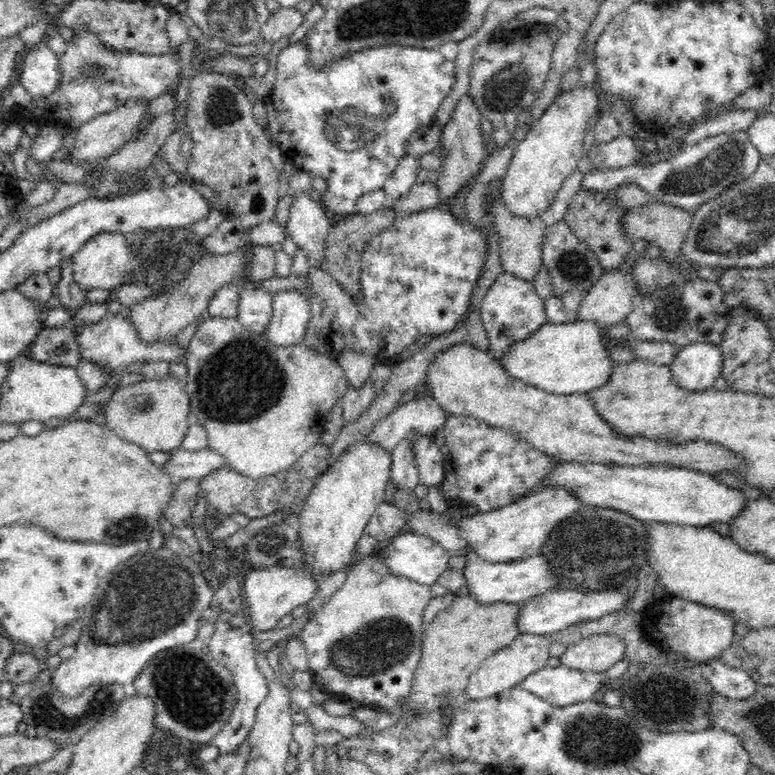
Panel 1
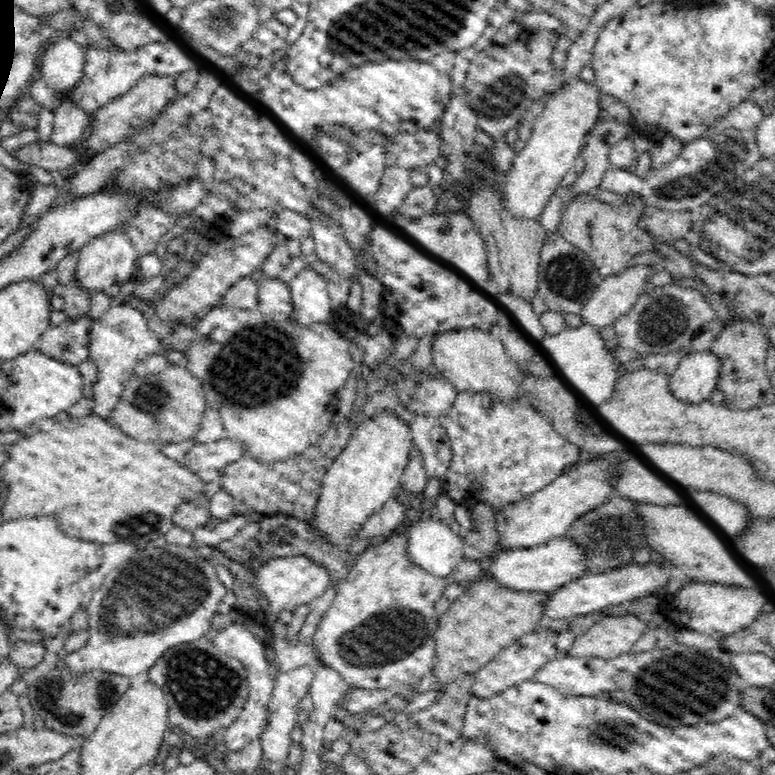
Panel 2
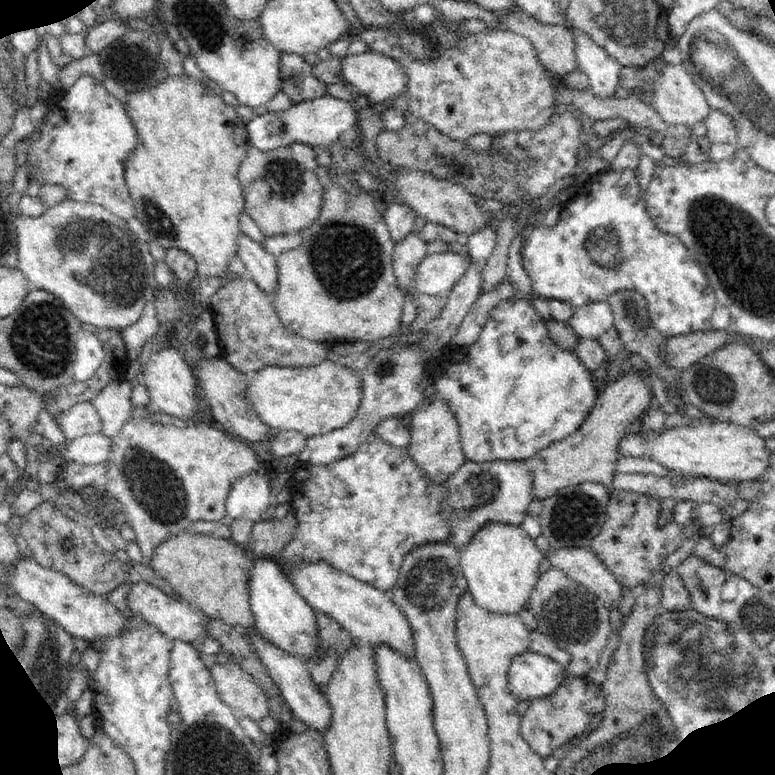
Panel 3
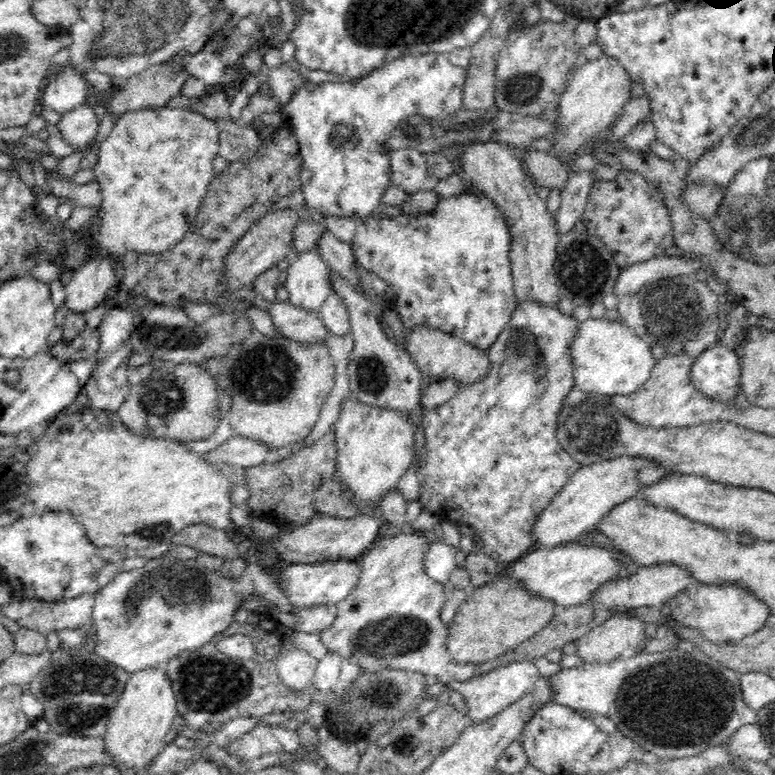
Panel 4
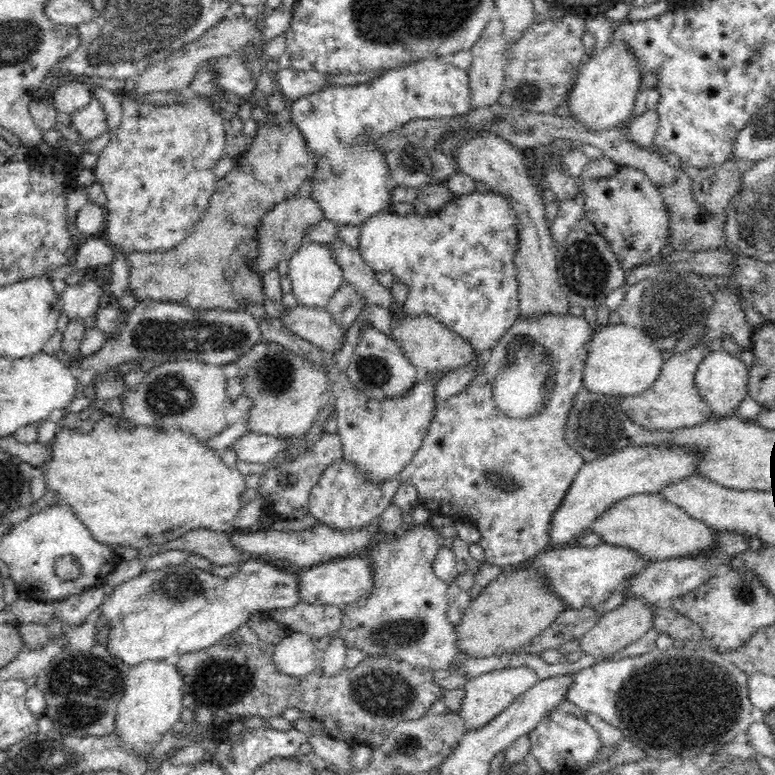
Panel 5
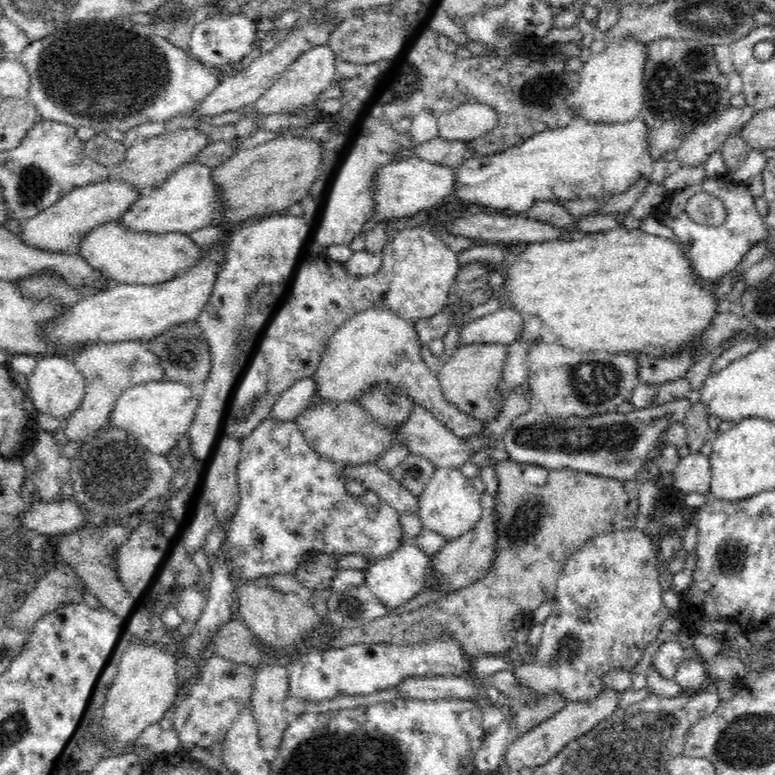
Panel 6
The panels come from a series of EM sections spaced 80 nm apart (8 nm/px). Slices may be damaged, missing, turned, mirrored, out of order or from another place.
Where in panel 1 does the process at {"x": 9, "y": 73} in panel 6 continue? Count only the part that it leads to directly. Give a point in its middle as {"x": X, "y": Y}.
{"x": 733, "y": 684}

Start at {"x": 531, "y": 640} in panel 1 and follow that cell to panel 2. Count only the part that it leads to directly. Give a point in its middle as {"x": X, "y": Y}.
{"x": 519, "y": 663}

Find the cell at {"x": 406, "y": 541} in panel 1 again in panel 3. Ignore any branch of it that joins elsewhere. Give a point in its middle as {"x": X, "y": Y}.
{"x": 249, "y": 497}

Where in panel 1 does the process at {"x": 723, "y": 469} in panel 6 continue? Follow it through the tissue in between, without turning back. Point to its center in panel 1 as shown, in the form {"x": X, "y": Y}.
{"x": 2, "y": 328}

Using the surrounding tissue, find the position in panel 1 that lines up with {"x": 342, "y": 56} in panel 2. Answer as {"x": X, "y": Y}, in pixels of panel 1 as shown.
{"x": 351, "y": 46}

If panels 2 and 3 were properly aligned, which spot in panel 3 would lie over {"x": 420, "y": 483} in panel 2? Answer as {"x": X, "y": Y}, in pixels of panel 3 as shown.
{"x": 299, "y": 450}

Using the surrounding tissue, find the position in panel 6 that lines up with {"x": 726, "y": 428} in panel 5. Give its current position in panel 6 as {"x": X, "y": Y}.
{"x": 55, "y": 346}

